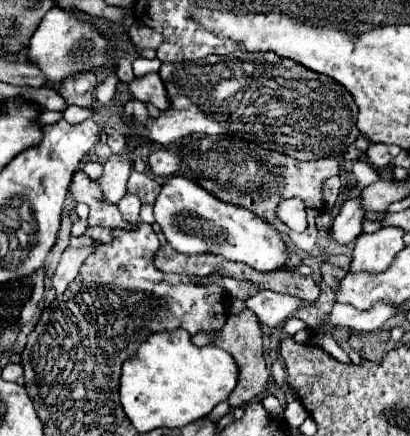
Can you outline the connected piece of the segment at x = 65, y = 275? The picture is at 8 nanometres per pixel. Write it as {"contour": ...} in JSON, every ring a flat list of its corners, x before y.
{"contour":[[93,245,83,247,83,249,67,249,51,277,51,287,55,289,55,295,61,297,63,291,67,289,67,285,77,277,77,271,81,267,81,263,87,259,87,253,91,253]]}

